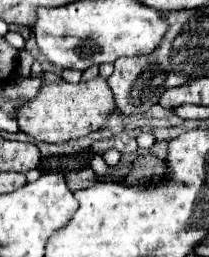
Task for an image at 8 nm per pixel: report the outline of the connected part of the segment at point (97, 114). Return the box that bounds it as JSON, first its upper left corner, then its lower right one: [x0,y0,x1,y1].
[18,77,116,143]

